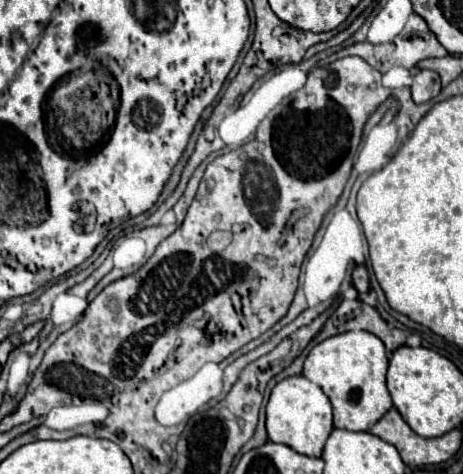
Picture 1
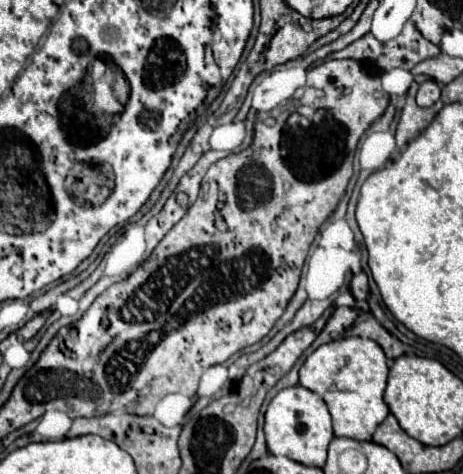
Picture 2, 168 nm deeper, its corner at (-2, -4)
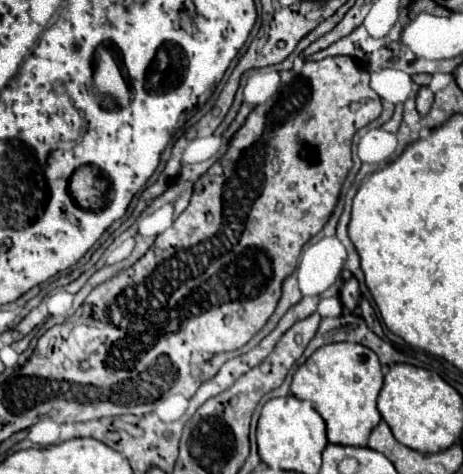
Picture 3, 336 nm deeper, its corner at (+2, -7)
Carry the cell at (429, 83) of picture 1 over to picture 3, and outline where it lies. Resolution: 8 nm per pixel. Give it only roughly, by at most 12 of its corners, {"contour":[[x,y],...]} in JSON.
{"contour":[[422,86],[416,98],[416,108],[422,116],[428,114],[432,90]]}

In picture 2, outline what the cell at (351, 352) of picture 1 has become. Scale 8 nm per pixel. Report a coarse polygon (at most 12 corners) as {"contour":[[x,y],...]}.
{"contour":[[372,339],[320,345],[300,367],[334,435],[370,441],[388,417]]}

